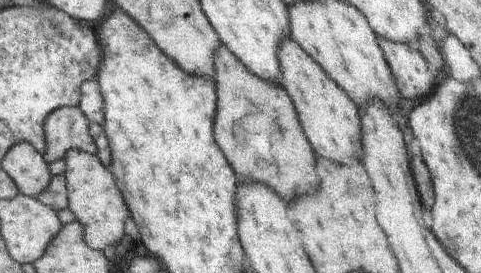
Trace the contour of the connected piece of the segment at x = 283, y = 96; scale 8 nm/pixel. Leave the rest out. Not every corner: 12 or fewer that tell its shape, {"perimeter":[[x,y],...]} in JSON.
{"perimeter":[[218,49],[218,147],[286,201],[316,187],[285,88]]}

